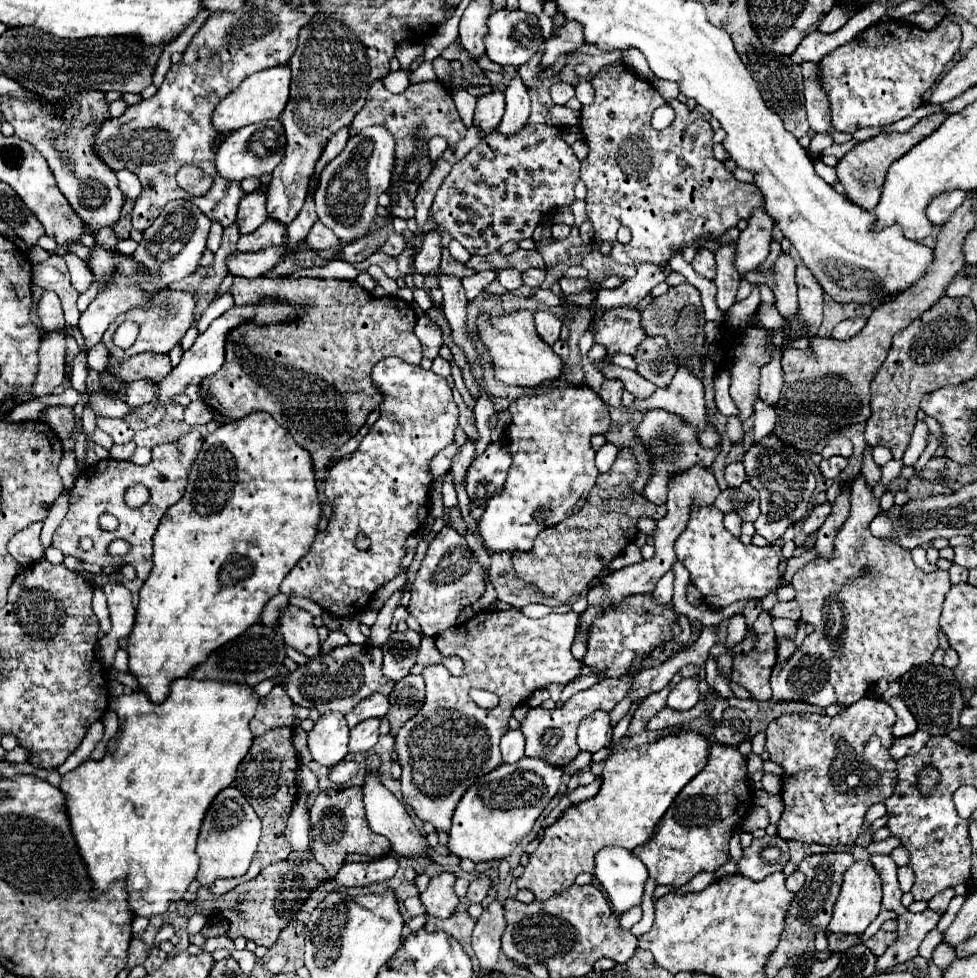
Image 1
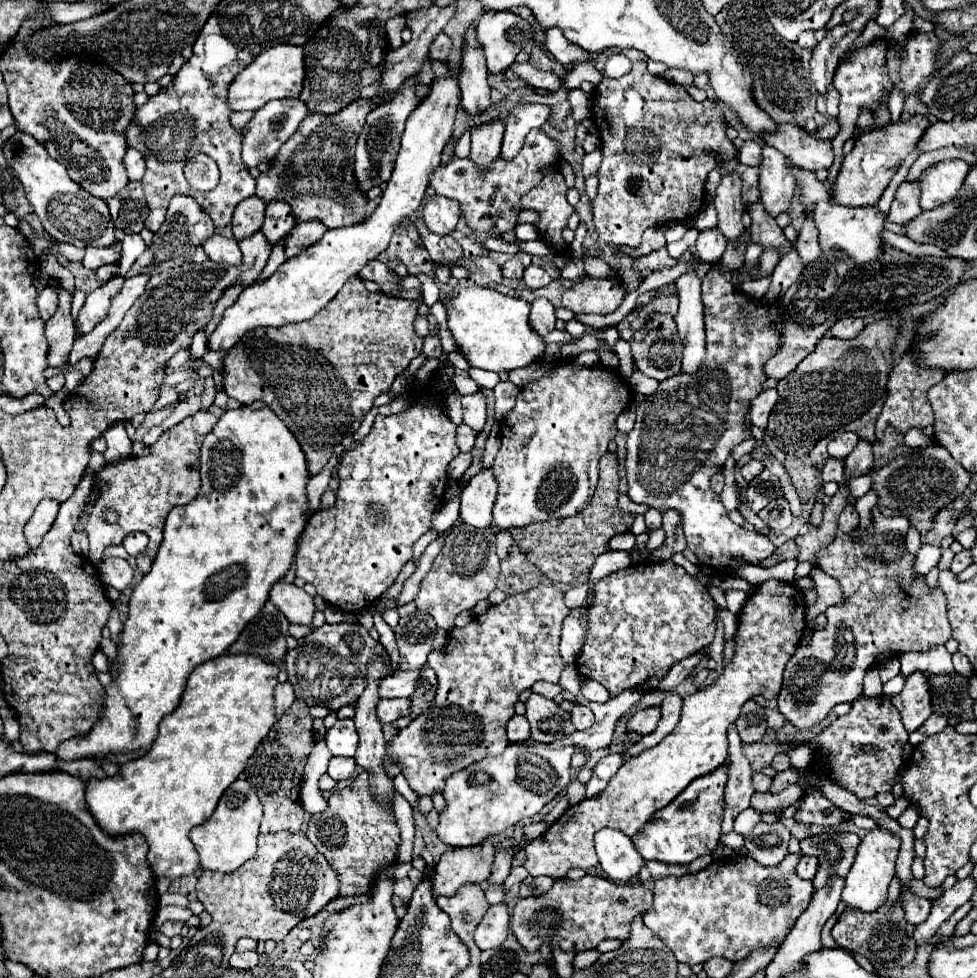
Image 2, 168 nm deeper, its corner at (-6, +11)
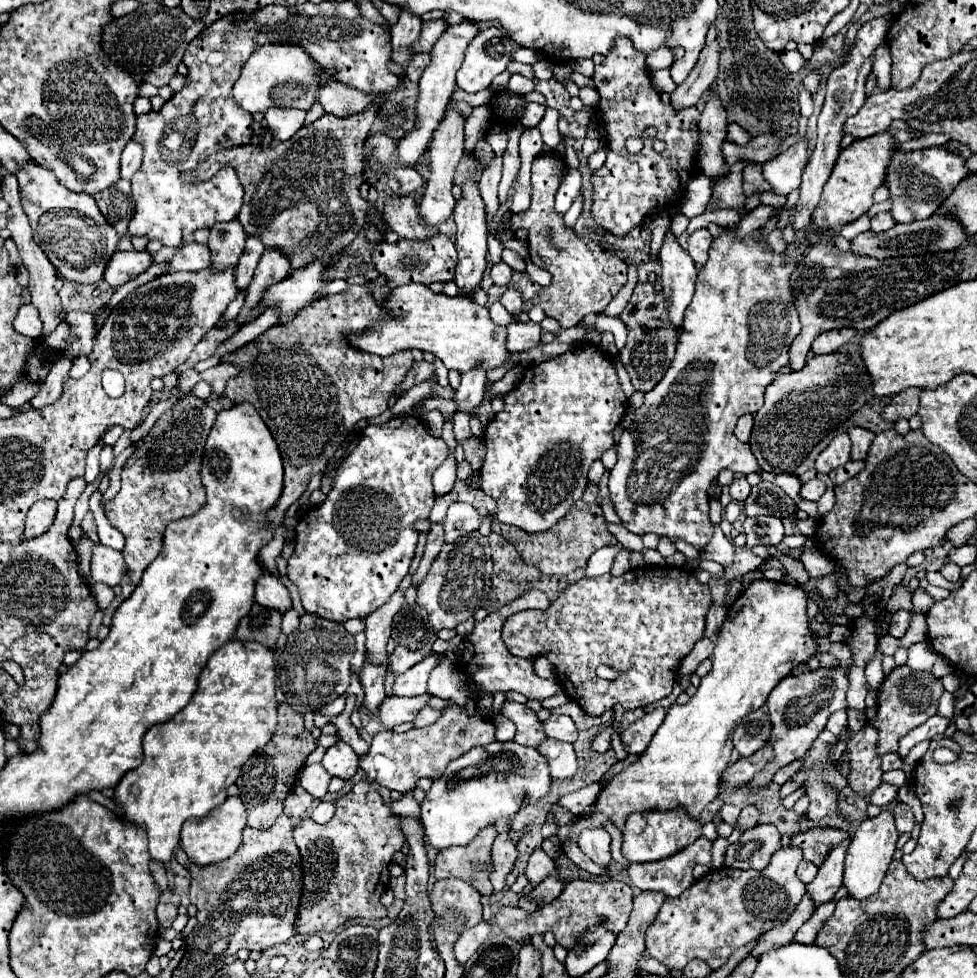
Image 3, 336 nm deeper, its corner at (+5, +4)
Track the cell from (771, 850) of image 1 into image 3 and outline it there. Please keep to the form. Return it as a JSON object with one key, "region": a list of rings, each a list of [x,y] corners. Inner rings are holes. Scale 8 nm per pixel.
{"region":[[[759,824],[741,834],[739,842],[727,848],[725,866],[737,870],[763,870],[773,852],[781,848],[781,834],[773,824]]]}

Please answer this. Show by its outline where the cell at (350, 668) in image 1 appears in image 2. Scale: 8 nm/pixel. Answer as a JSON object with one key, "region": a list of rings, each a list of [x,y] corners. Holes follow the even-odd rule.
{"region":[[[338,623],[338,625],[322,625],[320,629],[312,629],[310,635],[304,639],[298,639],[298,647],[290,649],[288,655],[288,681],[294,685],[294,695],[296,699],[304,701],[308,707],[310,705],[324,705],[332,711],[340,709],[342,705],[354,703],[356,697],[360,697],[364,689],[364,669],[376,653],[382,653],[384,647],[380,641],[374,641],[360,623]]]}

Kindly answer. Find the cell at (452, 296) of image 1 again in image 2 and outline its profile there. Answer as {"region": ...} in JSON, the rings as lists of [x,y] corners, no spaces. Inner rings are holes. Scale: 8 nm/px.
{"region":[[[422,219],[416,221],[416,227],[418,227],[422,243],[428,249],[432,261],[448,265],[448,267],[454,267],[454,263],[458,259],[462,259],[462,247],[452,237],[438,237],[438,235],[430,233]]]}

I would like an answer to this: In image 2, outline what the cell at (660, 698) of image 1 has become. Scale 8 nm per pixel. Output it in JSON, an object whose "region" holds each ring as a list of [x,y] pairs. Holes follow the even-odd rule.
{"region":[[[700,651],[700,653],[696,653],[696,655],[688,657],[688,659],[678,661],[678,663],[668,671],[668,675],[660,681],[658,689],[660,689],[660,691],[670,691],[670,689],[674,689],[678,683],[682,683],[682,681],[694,671],[694,667],[698,665],[698,661],[700,661],[702,657],[704,657],[704,651]]]}

